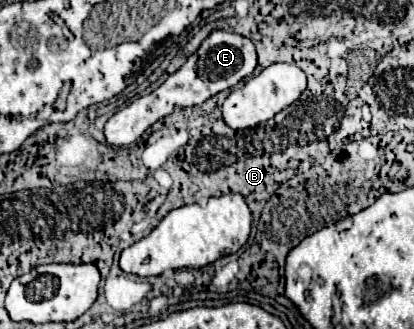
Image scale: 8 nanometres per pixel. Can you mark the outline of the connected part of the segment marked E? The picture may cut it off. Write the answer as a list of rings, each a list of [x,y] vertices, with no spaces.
[[[214,30],[206,36],[206,40],[200,44],[200,48],[186,58],[180,70],[170,74],[164,84],[160,84],[156,90],[152,90],[146,96],[140,96],[126,108],[118,110],[112,114],[104,126],[104,136],[106,142],[112,146],[128,146],[136,142],[146,128],[150,128],[154,122],[160,118],[168,116],[174,112],[174,108],[188,108],[188,106],[198,106],[206,102],[210,96],[228,90],[236,86],[240,80],[252,74],[256,68],[256,50],[254,44],[240,34],[226,32],[226,30]]]

